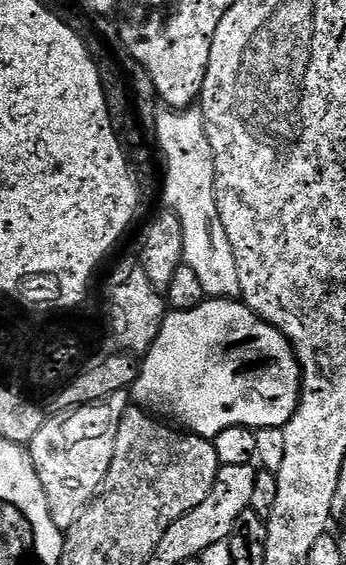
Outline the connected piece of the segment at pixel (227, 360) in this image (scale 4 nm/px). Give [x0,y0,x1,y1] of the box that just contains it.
[130,298,302,438]

